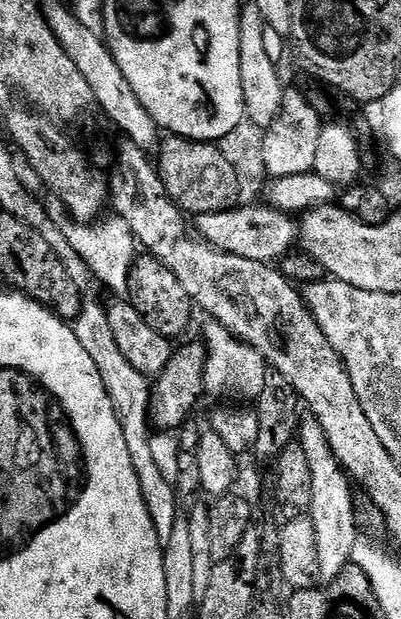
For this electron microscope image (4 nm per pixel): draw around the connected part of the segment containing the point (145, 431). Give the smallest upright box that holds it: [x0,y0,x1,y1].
[72,300,179,542]

